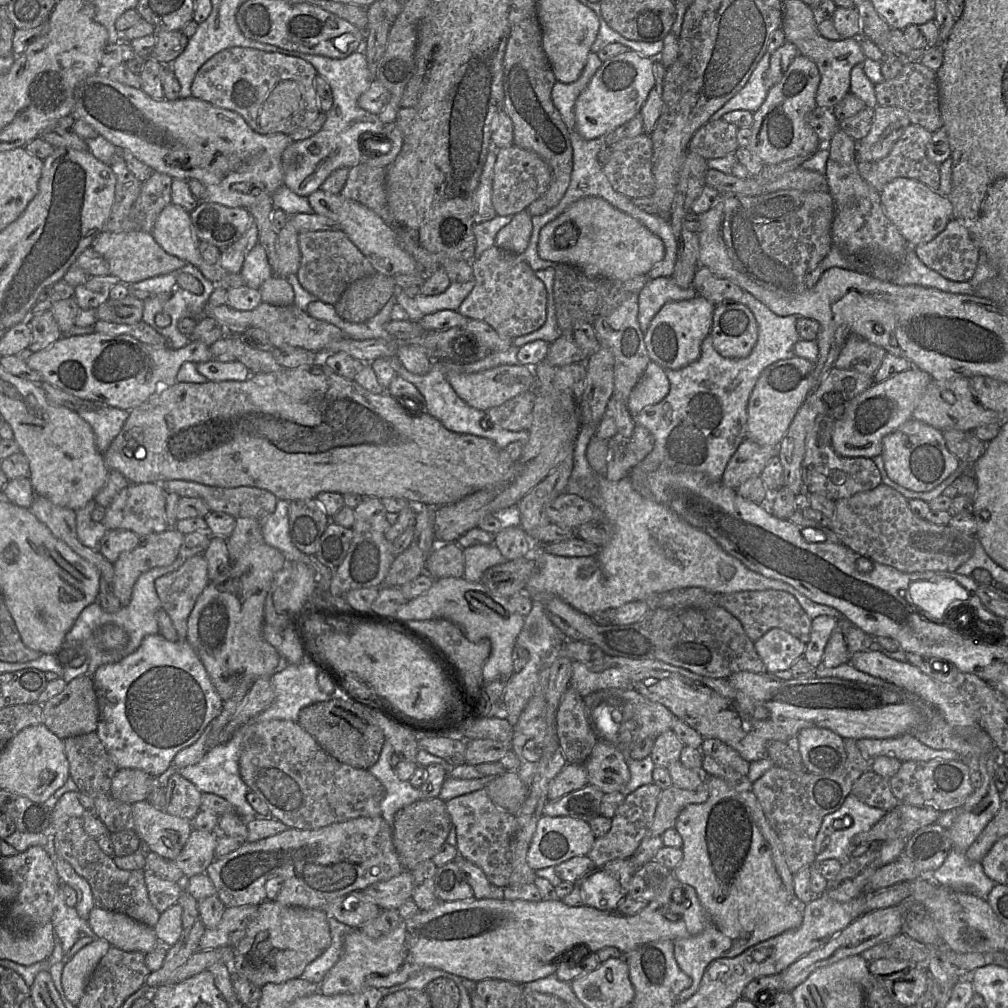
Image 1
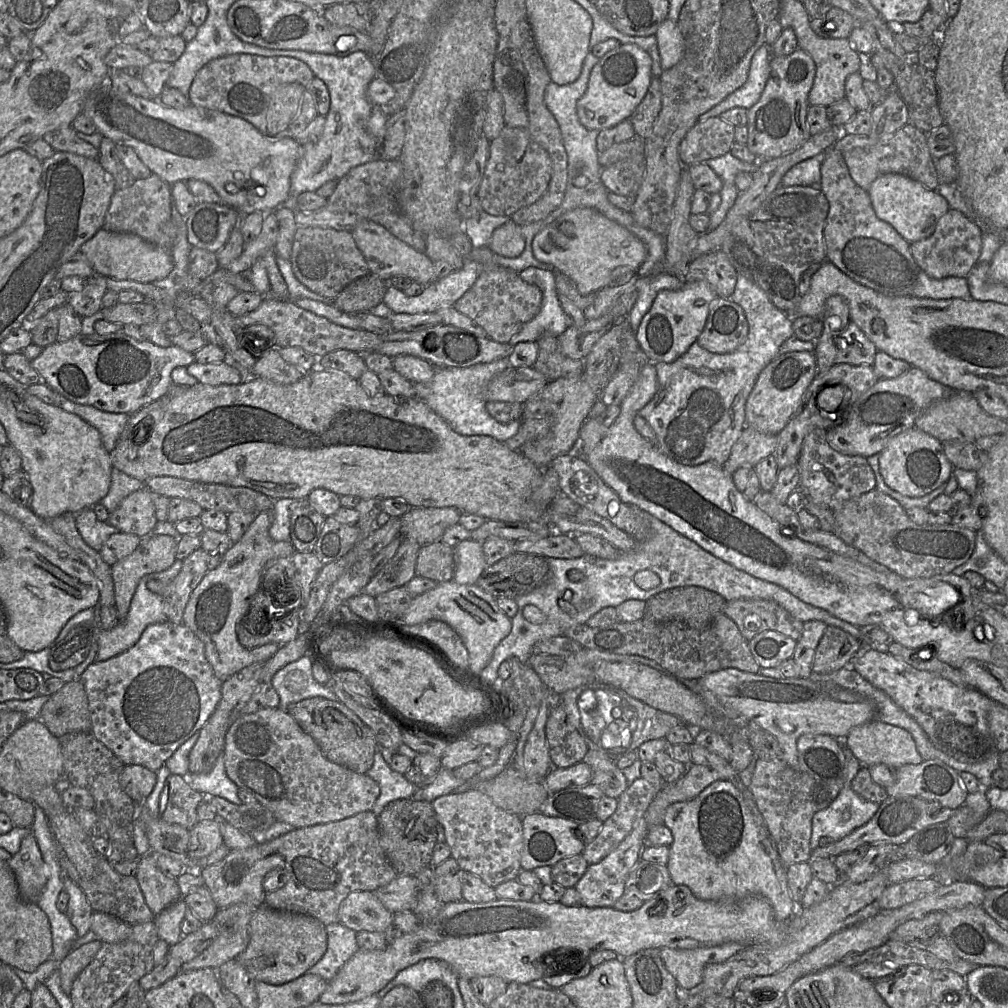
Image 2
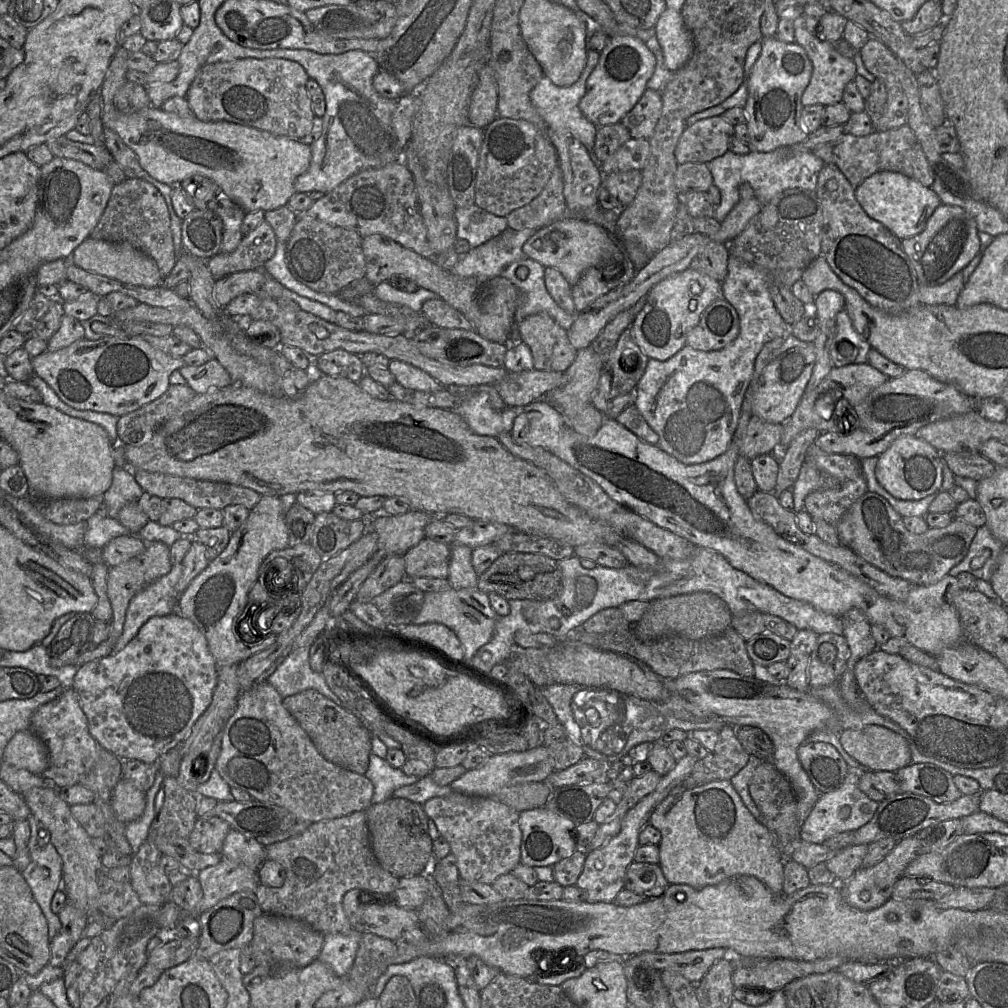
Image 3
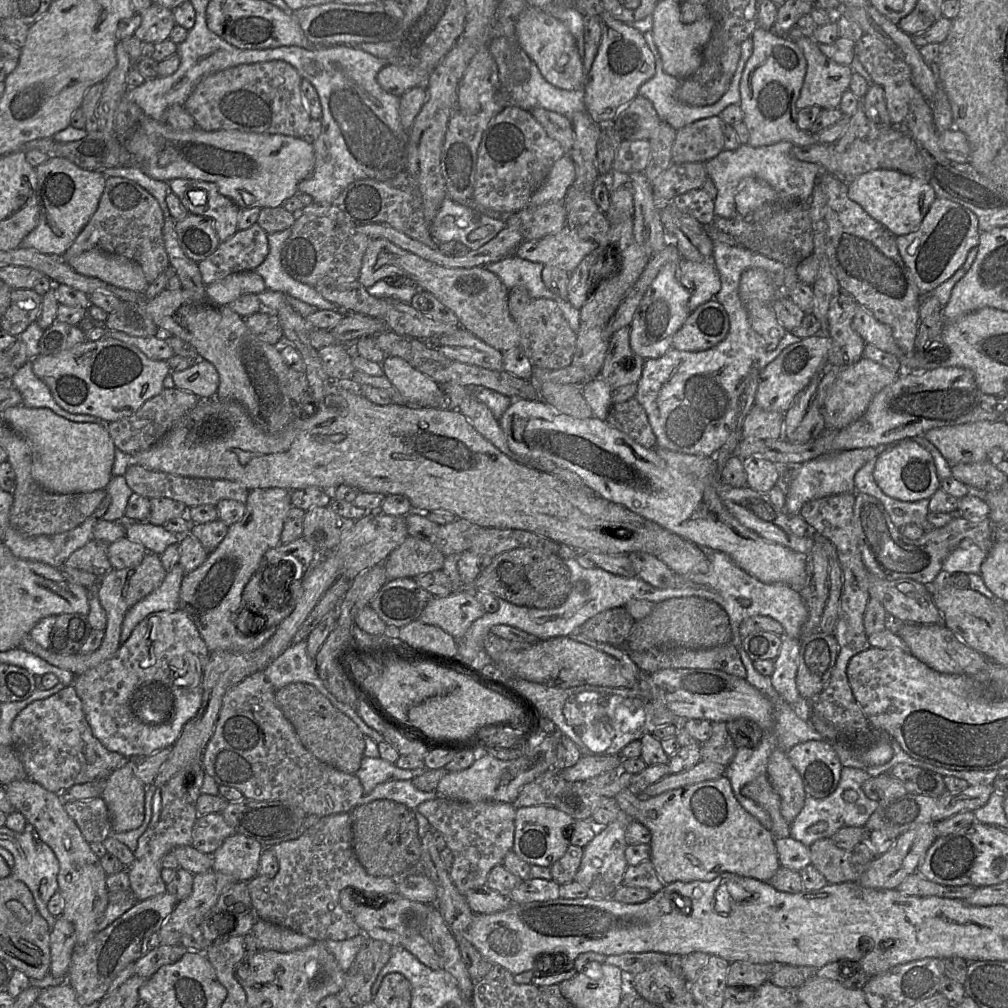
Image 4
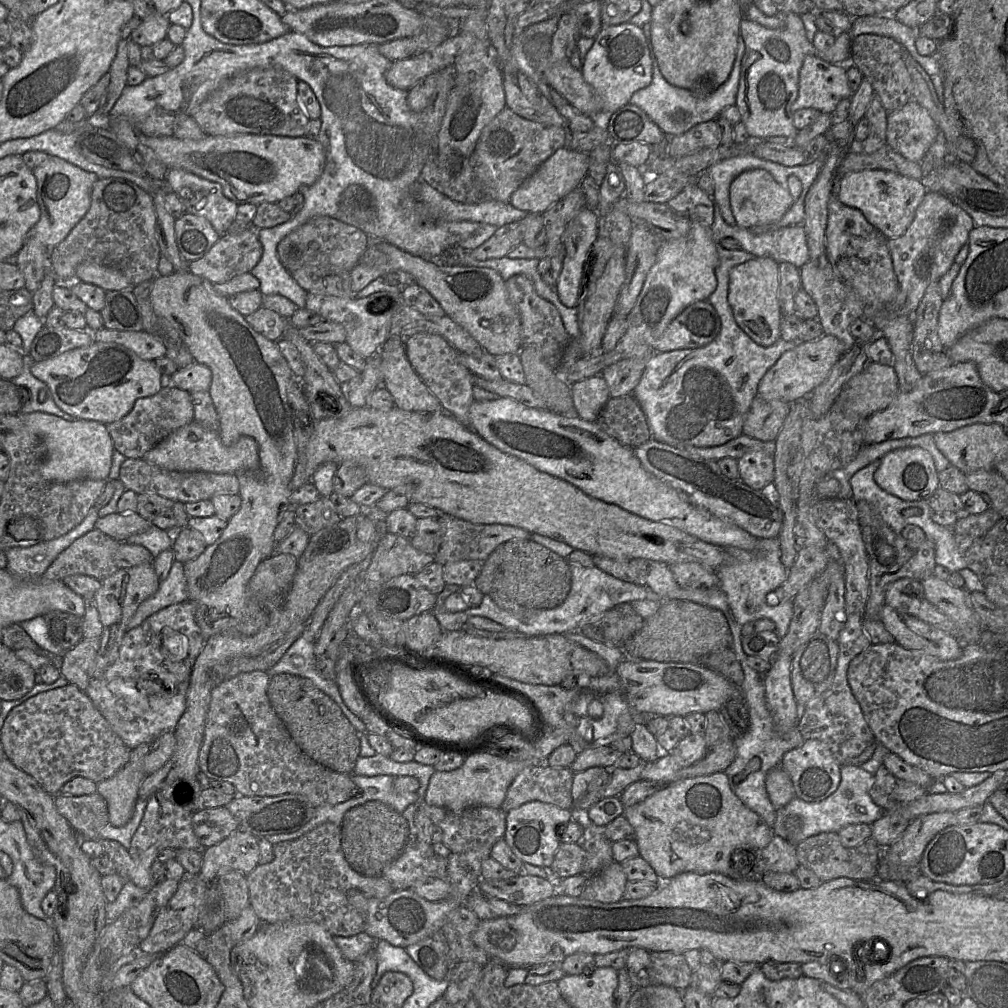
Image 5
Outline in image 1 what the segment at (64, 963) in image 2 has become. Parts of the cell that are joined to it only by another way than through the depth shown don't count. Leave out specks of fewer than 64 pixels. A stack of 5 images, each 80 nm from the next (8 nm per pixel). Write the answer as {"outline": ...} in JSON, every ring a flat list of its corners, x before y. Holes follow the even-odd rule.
{"outline":[[96,939,64,964,61,984,67,999,74,1005,80,1001,93,971,110,947,107,940]]}

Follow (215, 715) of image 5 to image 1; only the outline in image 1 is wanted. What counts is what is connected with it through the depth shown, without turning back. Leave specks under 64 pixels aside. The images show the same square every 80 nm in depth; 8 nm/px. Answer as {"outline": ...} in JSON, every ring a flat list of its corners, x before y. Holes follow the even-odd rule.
{"outline":[[251,721,241,726,241,730,243,730,243,749,239,759,240,775,243,781,248,786,249,790,257,794,267,804,270,811,270,816,286,824,288,828,318,829,336,822,343,822,358,817,381,816,381,801,385,795,385,789,381,782,376,777,374,777,367,769,354,768,350,765,341,763,340,761,332,757,319,745,319,743,306,730,304,730,300,726,300,724,297,721]]}

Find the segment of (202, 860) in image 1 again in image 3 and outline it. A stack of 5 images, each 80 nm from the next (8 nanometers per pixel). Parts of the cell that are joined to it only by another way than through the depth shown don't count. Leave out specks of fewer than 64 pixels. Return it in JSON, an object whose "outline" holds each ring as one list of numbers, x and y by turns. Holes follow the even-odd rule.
{"outline":[[198,817,190,834,189,842,198,852,204,854,220,853,223,842,232,828,218,817]]}

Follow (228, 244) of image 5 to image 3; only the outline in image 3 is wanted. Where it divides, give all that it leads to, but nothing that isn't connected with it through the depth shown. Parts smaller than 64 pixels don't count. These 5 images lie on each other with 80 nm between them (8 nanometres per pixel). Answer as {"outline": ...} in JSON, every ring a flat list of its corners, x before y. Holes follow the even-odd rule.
{"outline":[[263,219,263,221,253,231,243,236,241,242,233,252,220,252,209,258,206,261,206,265,215,280,236,272,262,269,264,263,273,256,276,244,277,239,273,228]]}

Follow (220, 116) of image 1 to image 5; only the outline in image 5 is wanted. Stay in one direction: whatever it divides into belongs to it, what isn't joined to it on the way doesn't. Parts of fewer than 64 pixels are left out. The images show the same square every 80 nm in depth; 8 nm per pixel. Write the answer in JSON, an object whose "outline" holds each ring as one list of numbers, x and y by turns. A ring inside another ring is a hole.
{"outline":[[236,134,228,136,206,135,201,140,184,140,175,136,147,137,145,144,152,148,167,169,182,169,221,185,225,197,240,204,277,204,291,197,305,186,314,184,325,165,325,149,317,139,306,136,286,137,274,135]]}

